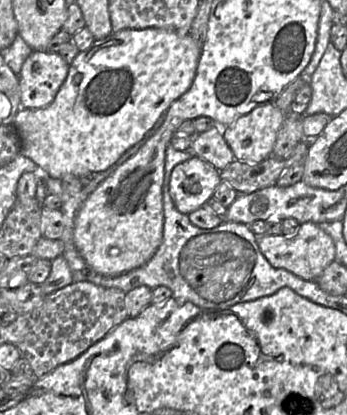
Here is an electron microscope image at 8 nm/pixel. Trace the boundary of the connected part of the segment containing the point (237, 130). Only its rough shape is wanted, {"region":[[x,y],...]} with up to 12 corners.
{"region":[[261,104],[222,127],[235,159],[260,163],[273,153],[286,116]]}

